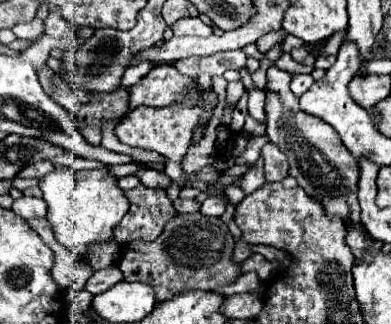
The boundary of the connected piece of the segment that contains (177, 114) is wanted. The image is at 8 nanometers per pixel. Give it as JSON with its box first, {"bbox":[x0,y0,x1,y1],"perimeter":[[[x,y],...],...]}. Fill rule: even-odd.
{"bbox":[114,84,208,181],"perimeter":[[[190,84],[190,92],[198,94],[198,102],[194,106],[166,106],[166,108],[150,108],[150,106],[136,106],[134,110],[130,110],[120,124],[116,126],[114,134],[118,136],[120,142],[136,146],[136,148],[144,148],[144,150],[154,150],[162,156],[166,156],[168,162],[165,163],[165,174],[172,180],[180,180],[185,177],[188,180],[195,181],[196,174],[186,175],[180,162],[194,138],[194,130],[198,126],[202,126],[202,130],[206,130],[208,124],[200,124],[204,110],[204,96],[198,92],[198,84]]]}

